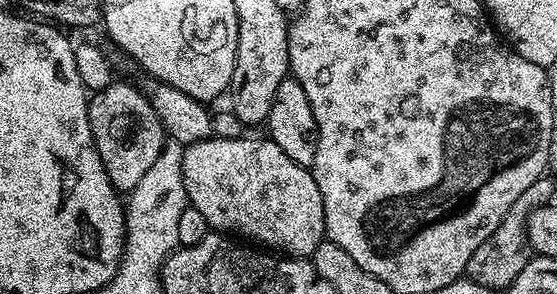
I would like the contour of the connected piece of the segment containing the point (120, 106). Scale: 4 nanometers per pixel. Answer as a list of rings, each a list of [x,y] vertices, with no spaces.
[[[115,81],[108,89],[93,92],[88,99],[88,121],[92,129],[92,137],[96,145],[96,153],[100,153],[100,161],[104,165],[104,173],[108,173],[108,181],[120,193],[133,191],[136,185],[152,169],[156,157],[167,146],[168,136],[162,127],[160,117],[156,117],[156,109],[148,101],[141,86]]]

